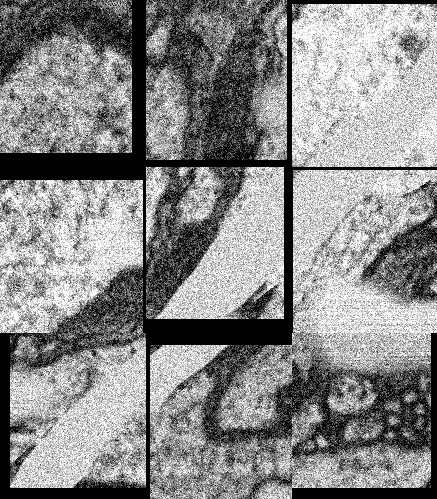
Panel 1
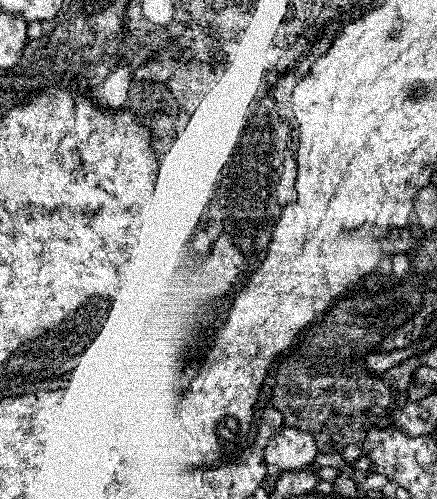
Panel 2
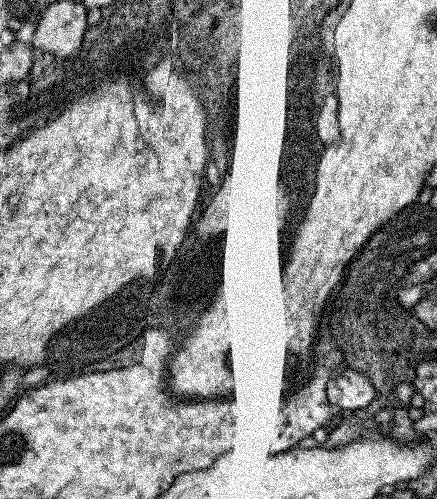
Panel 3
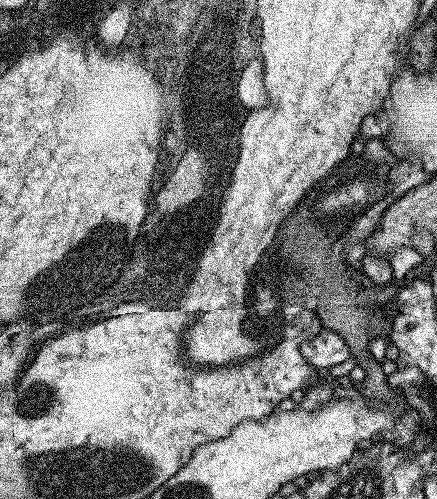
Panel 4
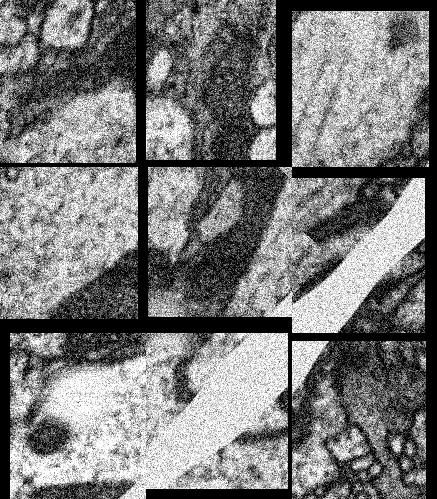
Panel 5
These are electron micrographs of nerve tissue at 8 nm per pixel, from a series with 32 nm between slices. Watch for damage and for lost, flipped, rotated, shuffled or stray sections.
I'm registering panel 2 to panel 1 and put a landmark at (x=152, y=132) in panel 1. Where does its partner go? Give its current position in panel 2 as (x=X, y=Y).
(x=120, y=180)

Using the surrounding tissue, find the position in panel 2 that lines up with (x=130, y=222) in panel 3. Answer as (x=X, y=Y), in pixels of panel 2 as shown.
(x=73, y=240)

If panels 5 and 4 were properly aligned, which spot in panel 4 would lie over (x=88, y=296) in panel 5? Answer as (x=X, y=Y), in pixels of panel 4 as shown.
(x=56, y=273)

